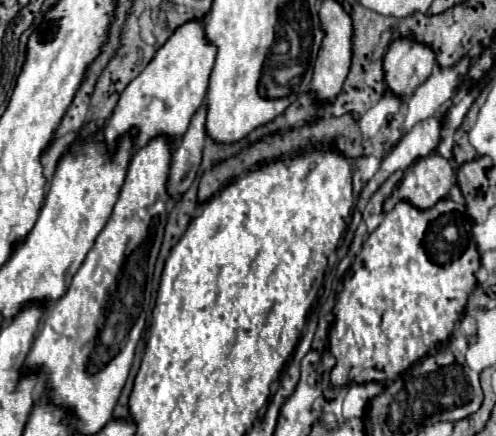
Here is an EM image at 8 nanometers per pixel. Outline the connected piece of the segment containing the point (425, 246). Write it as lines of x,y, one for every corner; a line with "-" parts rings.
442,198
428,210
420,210
402,200
384,214
382,224
362,244
356,258
358,270
346,278
334,308
334,322
330,324
330,350
336,358
336,366
330,372
334,386
396,378
404,368
410,368
416,360
428,356
428,352
436,350
440,342
452,334
456,322
464,314
466,300
476,286
474,274
480,268
480,254
474,236
468,230
472,224
474,220
468,216
466,206
452,198

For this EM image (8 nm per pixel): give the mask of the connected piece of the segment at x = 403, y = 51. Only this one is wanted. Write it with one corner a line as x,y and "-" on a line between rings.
396,38
384,56
386,84
396,96
410,96
430,76
436,54
428,44
414,38

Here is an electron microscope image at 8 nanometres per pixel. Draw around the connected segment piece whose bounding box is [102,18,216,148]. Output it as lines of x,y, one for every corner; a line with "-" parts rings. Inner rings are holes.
192,18
178,26
166,44
158,48
148,66
122,92
118,106
102,130
104,140
116,140
116,136
120,136
120,132
128,132
128,128
140,128
136,148
148,144
156,132
168,132
172,140
178,140
184,134
184,128
188,128
188,120
206,98
214,58
216,46
208,42
204,22
200,18

